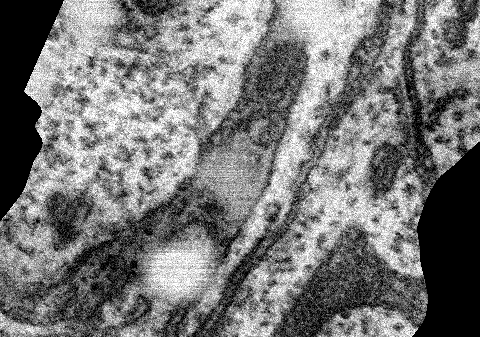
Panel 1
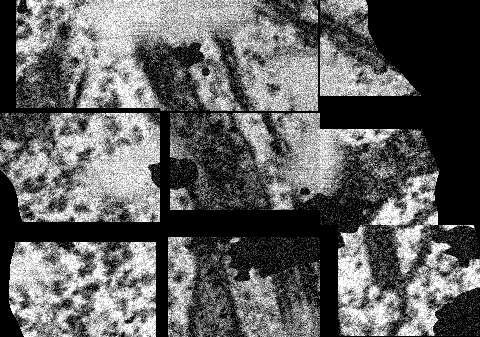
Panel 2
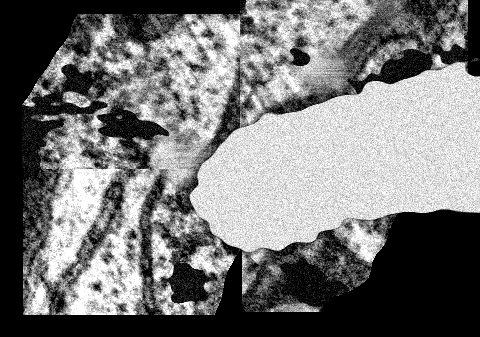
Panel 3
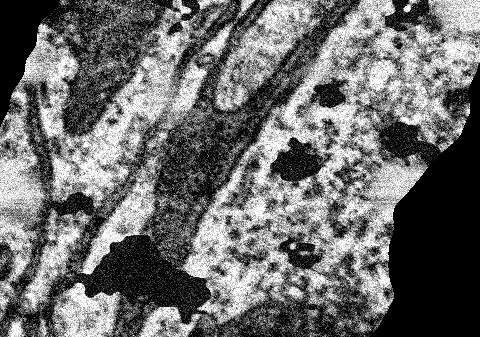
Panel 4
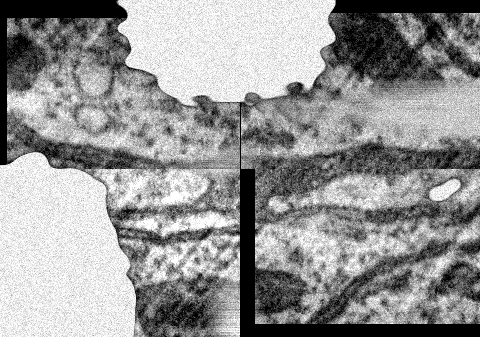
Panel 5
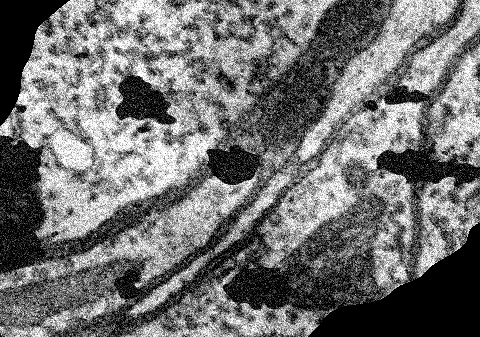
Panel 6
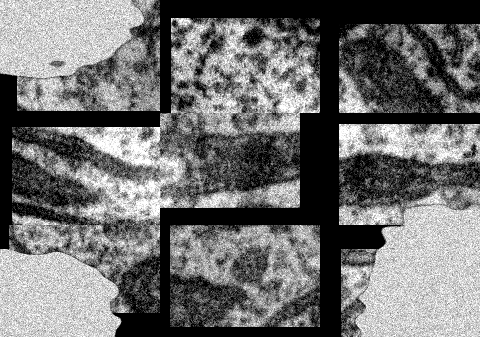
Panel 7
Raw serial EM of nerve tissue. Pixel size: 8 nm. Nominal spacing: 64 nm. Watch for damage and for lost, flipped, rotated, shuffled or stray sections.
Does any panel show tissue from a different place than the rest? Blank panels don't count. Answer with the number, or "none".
none

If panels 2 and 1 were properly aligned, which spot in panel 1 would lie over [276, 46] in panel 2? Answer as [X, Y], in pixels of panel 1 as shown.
[383, 133]

